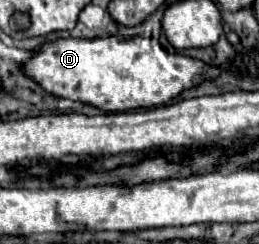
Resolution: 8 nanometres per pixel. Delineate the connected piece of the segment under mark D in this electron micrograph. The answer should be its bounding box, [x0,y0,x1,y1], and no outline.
[21,35,213,113]

